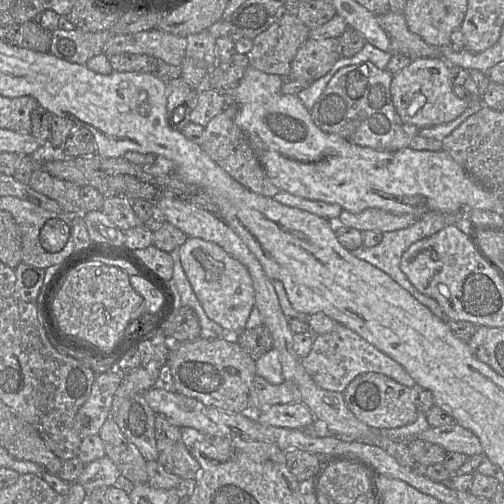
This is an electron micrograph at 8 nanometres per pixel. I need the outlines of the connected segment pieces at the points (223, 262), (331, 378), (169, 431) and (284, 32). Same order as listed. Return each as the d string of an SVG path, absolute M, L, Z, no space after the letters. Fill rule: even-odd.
M189 237L180 246L179 252L184 272L207 316L219 324L227 332L227 335L237 335L242 332L255 306L255 291L248 269L218 244L201 238Z
M342 324L330 333L315 336L312 349L301 364L320 388L339 393L356 377L370 372L384 374L410 388L416 385L401 364Z
M163 415L155 419L155 437L158 462L170 473L186 483L193 483L200 474L200 464L183 442L180 427L169 422Z
M287 11L253 40L253 48L247 54L250 66L289 78L291 63L298 49L308 40L309 32L295 12Z

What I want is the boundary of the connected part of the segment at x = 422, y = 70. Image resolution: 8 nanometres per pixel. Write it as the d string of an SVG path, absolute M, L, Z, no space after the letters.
M416 58L393 75L392 102L402 120L420 129L445 124L459 117L470 103L458 98L450 81L450 64L441 58Z

